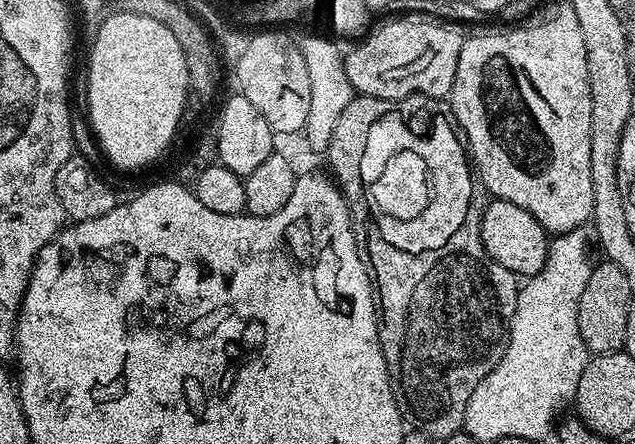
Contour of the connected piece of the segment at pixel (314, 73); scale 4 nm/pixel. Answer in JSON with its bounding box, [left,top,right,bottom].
[297,36,354,153]

